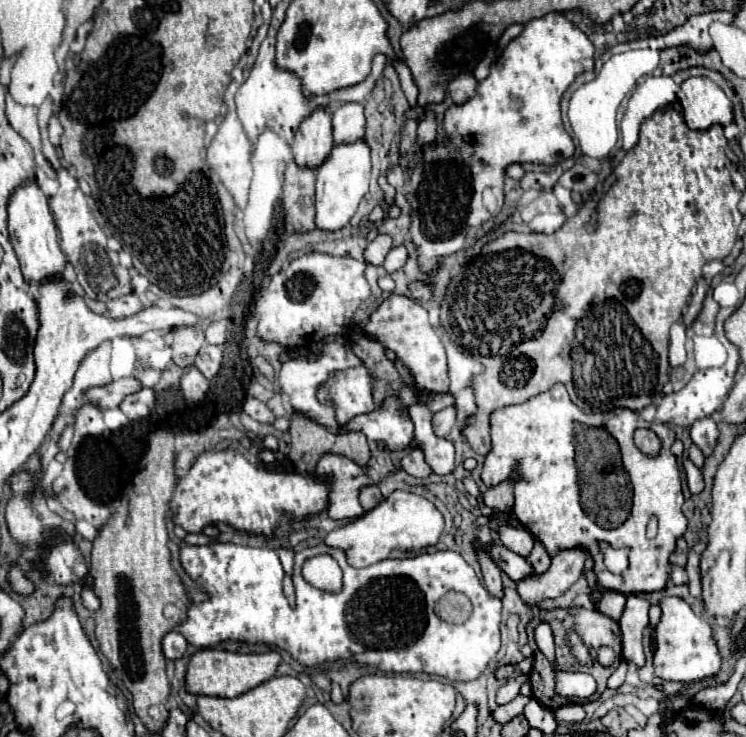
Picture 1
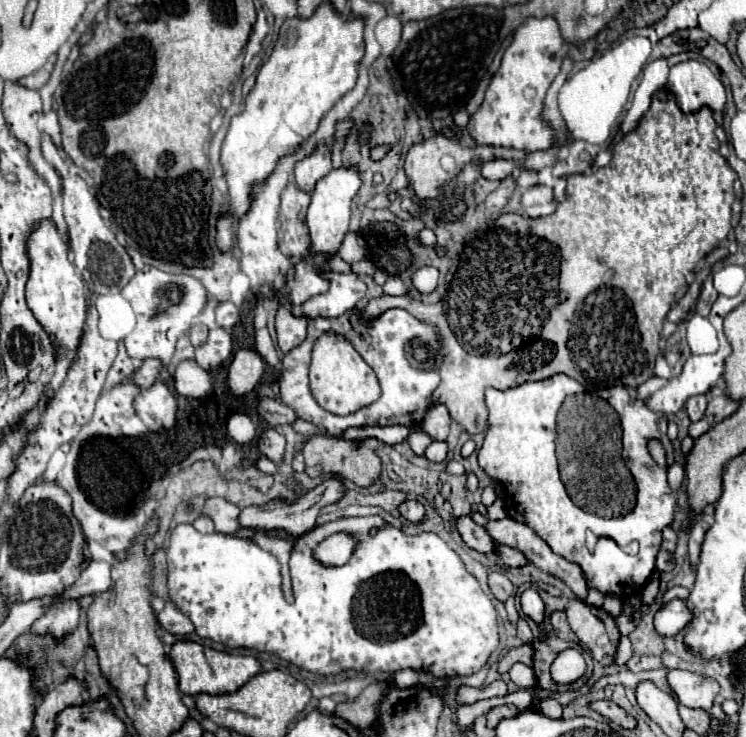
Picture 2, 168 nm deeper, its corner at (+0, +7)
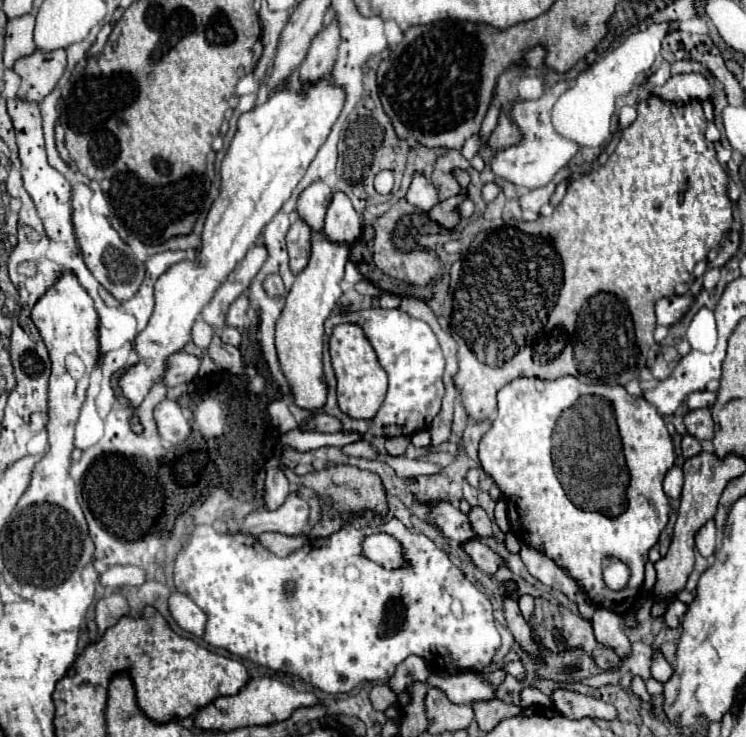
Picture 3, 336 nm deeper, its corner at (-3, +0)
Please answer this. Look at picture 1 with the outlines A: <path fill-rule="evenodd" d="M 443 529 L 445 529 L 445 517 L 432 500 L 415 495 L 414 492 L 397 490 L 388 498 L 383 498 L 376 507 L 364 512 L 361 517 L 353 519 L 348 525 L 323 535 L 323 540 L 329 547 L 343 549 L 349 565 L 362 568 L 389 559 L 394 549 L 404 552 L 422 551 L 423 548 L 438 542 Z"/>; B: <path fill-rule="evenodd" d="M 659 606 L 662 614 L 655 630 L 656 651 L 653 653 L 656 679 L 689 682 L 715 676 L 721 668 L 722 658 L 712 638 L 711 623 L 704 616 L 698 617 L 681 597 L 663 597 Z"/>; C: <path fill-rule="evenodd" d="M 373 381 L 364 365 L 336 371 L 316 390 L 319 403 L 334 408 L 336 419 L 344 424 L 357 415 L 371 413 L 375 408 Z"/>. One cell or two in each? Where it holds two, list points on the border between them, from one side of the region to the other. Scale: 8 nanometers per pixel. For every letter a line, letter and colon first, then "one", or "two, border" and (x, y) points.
A: one
B: one
C: one

